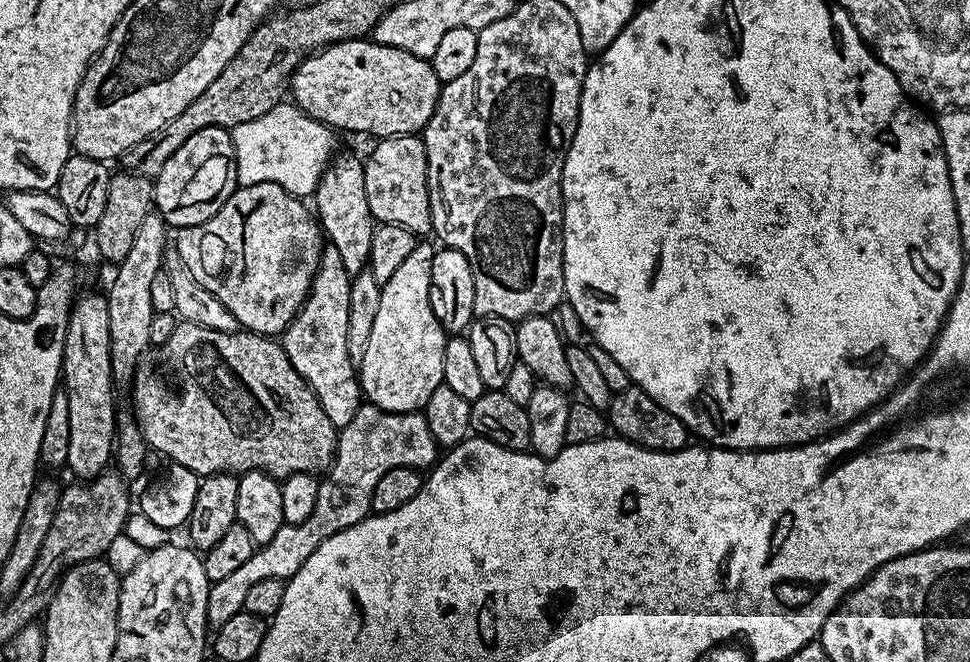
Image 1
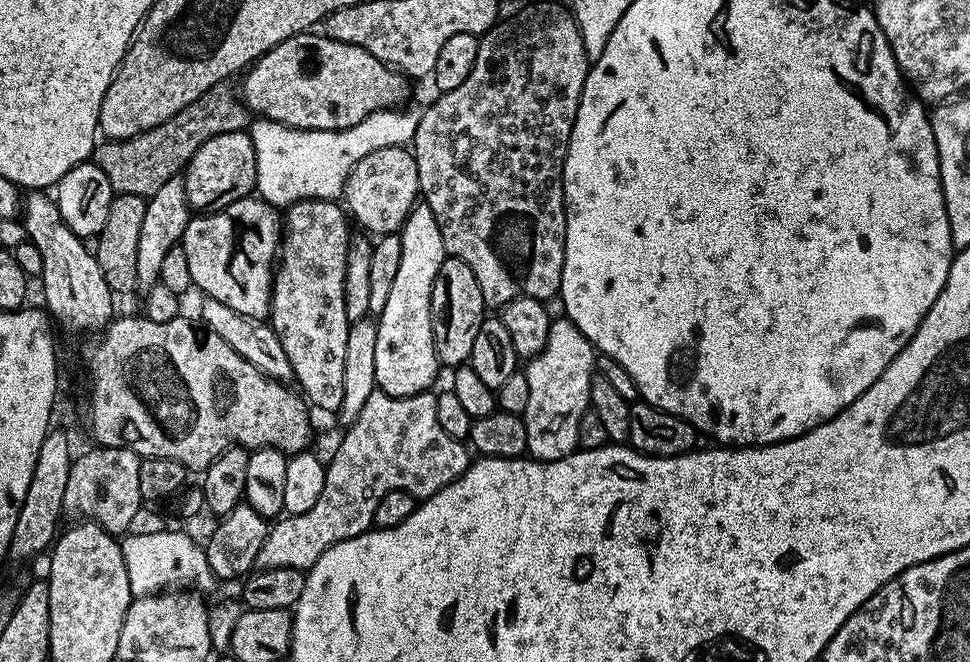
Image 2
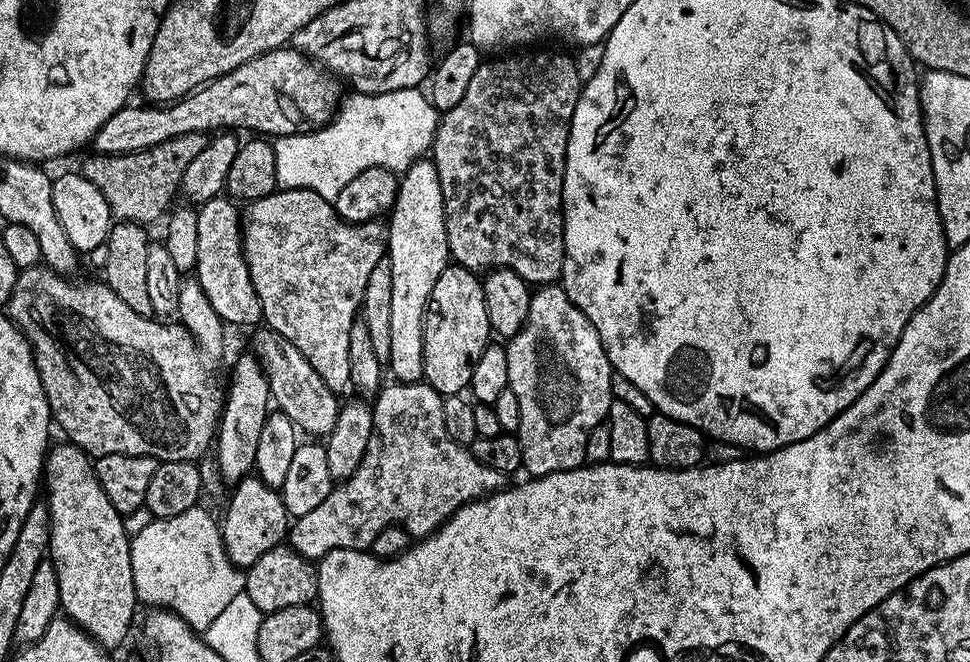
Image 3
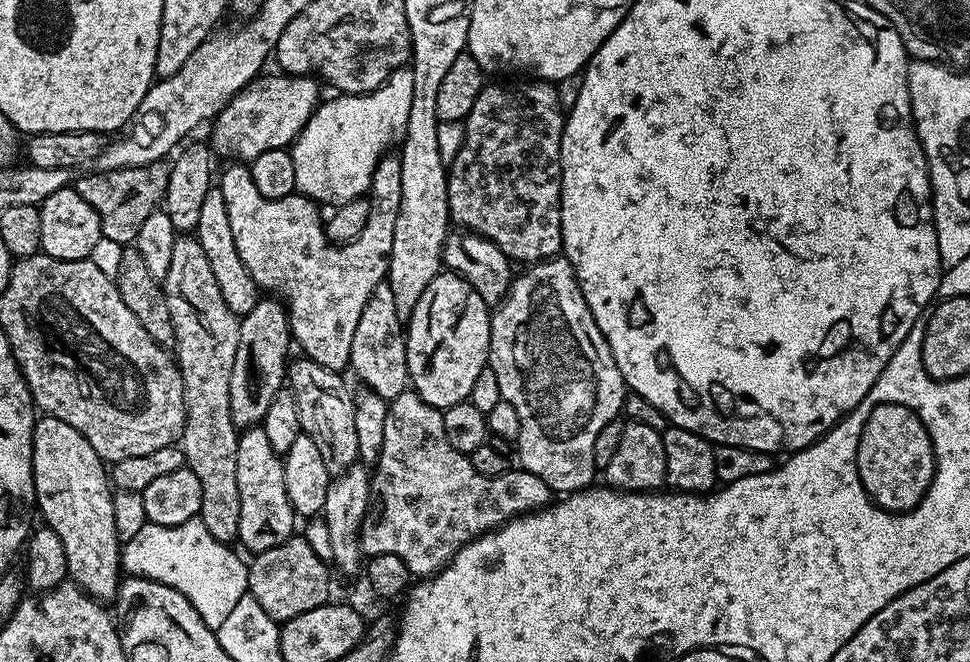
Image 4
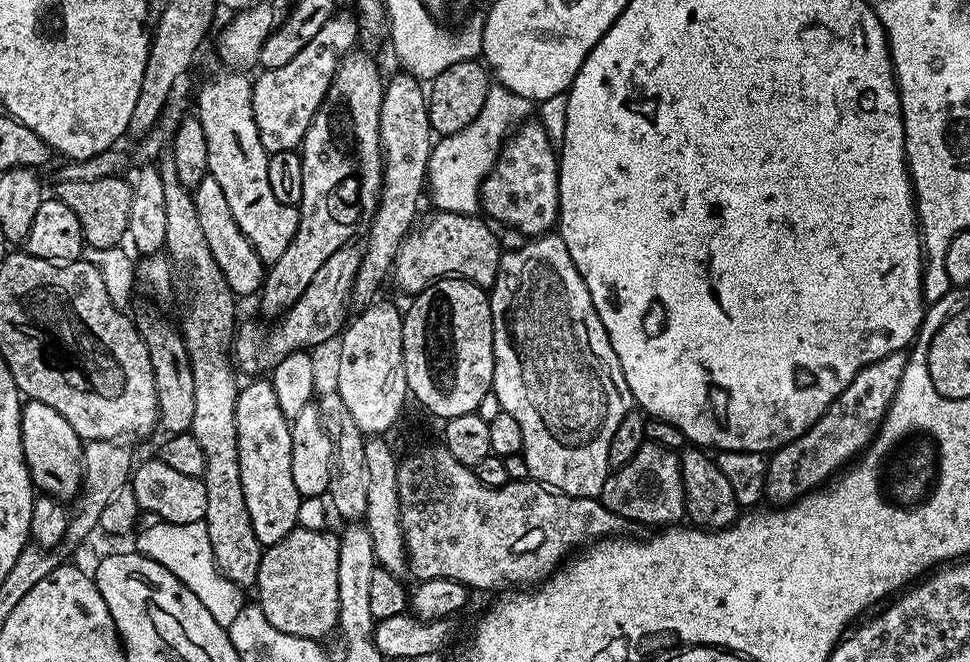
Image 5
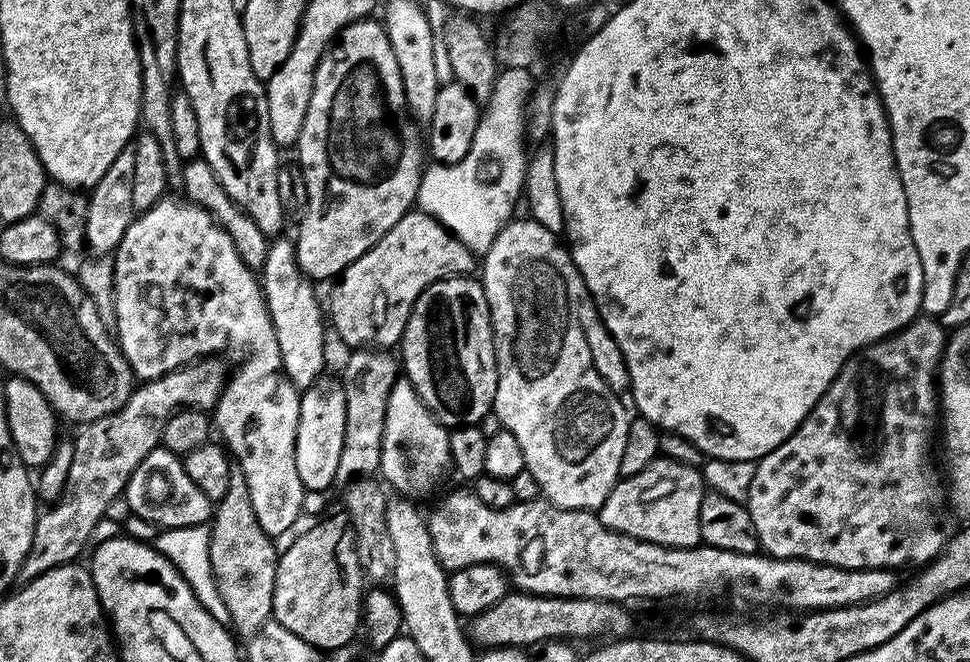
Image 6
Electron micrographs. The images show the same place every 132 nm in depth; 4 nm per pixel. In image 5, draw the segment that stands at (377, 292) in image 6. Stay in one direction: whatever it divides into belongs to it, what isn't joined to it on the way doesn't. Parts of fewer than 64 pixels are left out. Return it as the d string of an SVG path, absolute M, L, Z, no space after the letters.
M439 210L433 211L432 214L424 225L421 223L409 232L398 250L394 265L394 280L396 276L397 286L404 292L415 294L428 288L433 280L459 278L485 290L491 289L496 281L502 255L500 240L492 233L493 225L476 214Z

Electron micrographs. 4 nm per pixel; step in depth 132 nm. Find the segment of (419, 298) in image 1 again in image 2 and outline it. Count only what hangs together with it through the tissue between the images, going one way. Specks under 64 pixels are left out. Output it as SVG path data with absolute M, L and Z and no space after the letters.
M423 202L412 209L398 235L402 242L402 259L390 295L386 297L386 306L382 306L376 320L378 343L374 345L374 378L381 392L413 396L429 391L436 380L436 371L442 368L434 346L432 291L446 253L442 230L438 230L434 214Z

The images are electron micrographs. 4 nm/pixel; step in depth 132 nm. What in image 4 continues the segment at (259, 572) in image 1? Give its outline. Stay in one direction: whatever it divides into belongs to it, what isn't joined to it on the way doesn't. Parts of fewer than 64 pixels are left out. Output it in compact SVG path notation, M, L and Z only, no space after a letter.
M415 390L398 394L398 398L388 401L382 454L371 473L372 497L360 527L360 546L365 557L398 554L416 578L435 576L452 561L458 550L462 550L464 544L500 528L515 516L548 507L554 496L542 478L523 470L509 470L498 478L478 474L471 459L450 446L446 430L442 427L443 417L441 409L430 406Z

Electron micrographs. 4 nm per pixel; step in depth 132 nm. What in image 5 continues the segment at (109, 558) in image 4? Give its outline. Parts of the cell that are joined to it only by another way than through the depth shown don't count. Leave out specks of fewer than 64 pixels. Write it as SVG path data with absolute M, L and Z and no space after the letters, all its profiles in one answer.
M28 400L20 409L22 450L32 483L43 495L61 502L75 501L80 495L80 482L84 479L84 446L79 434L46 402Z

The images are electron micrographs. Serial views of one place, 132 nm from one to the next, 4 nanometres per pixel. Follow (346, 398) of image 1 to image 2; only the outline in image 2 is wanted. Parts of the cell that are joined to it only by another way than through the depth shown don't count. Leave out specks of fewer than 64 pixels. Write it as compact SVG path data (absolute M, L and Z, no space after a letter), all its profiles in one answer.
M299 200L283 213L282 243L272 278L270 323L278 342L282 342L282 350L286 350L286 358L290 358L295 383L313 409L321 408L332 414L339 413L342 406L342 366L346 362L346 338L350 323L346 318L344 301L346 250L350 239L348 224L349 217L339 203L330 200Z

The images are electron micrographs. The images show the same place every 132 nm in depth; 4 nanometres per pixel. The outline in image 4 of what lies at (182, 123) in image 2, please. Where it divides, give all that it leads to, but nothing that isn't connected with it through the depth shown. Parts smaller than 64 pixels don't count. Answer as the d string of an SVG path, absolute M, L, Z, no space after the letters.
M161 162L105 172L88 170L75 177L74 187L78 194L82 194L82 198L86 198L86 202L90 202L90 206L94 206L100 219L101 237L123 246L132 246L135 245L138 230L142 230L146 218L150 218L150 214L163 205L168 169L169 165Z

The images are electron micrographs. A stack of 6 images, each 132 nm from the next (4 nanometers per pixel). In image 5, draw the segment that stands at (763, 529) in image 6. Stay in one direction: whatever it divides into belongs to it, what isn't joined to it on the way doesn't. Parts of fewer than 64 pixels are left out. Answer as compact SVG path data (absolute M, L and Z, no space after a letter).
M907 351L892 352L886 358L866 366L854 378L854 382L850 382L850 386L846 386L846 390L842 390L834 402L830 402L830 406L820 415L818 422L806 430L806 434L775 449L767 457L763 495L772 499L769 501L776 506L791 504L793 500L827 484L845 465L855 461L871 444L884 421L909 359Z

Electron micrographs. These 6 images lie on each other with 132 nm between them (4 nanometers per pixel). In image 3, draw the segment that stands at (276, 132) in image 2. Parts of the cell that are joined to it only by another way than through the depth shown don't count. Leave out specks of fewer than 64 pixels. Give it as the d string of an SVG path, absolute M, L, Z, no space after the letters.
M407 88L406 90L394 90L386 94L366 94L365 92L356 92L352 97L345 99L341 103L337 113L333 116L329 124L325 124L323 128L316 129L315 132L300 132L297 136L277 136L273 143L275 169L277 171L277 182L281 189L285 188L305 188L306 190L314 190L314 194L322 194L322 198L335 202L338 193L355 178L356 175L362 174L362 170L370 170L371 168L388 168L390 171L402 174L416 160L421 159L431 149L432 136L436 133L439 124L440 114L433 106L431 99L427 95L423 96L420 88Z

